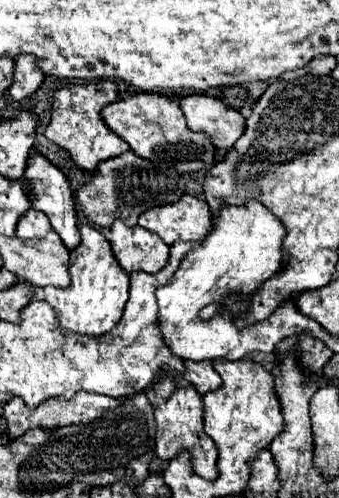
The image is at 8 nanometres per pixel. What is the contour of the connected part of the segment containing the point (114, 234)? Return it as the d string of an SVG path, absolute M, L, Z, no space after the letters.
M121 219L111 225L109 243L115 259L127 273L157 273L169 259L169 247L163 245L155 233L143 231L139 225L127 227Z

